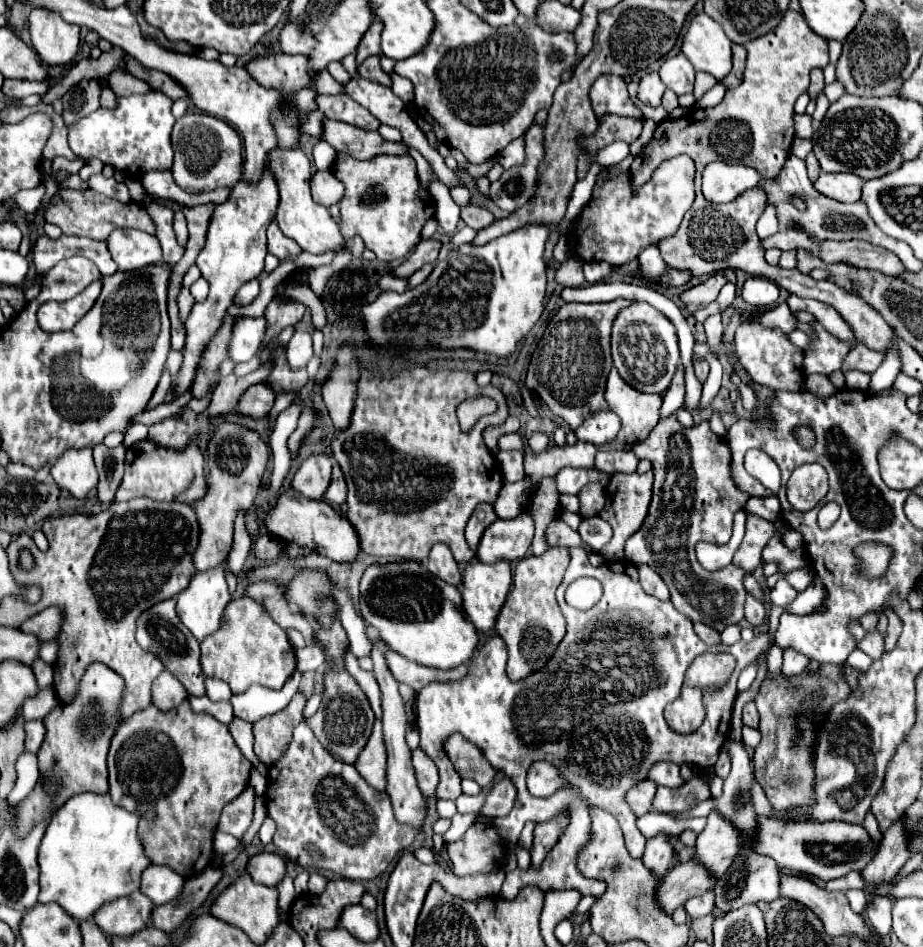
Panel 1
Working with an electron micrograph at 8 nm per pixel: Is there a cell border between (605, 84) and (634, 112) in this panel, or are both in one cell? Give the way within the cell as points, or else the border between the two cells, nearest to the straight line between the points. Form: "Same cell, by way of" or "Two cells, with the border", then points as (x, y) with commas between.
Same cell, by way of (618, 108)

